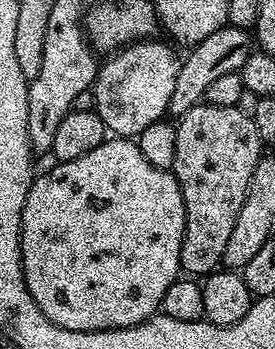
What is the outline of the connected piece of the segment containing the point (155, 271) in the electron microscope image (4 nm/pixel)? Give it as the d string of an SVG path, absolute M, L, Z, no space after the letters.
M117 136L107 137L92 152L84 152L84 156L76 156L76 160L58 162L54 164L47 174L39 173L34 179L28 192L28 200L22 209L22 271L26 277L26 287L32 296L32 300L44 312L52 324L69 330L119 330L125 326L135 326L153 318L159 313L164 292L168 292L170 285L175 282L182 270L180 264L180 248L184 240L184 224L186 213L184 212L184 200L178 187L178 181L174 179L169 170L156 168L156 164L148 164L144 152L140 152L137 141Z

